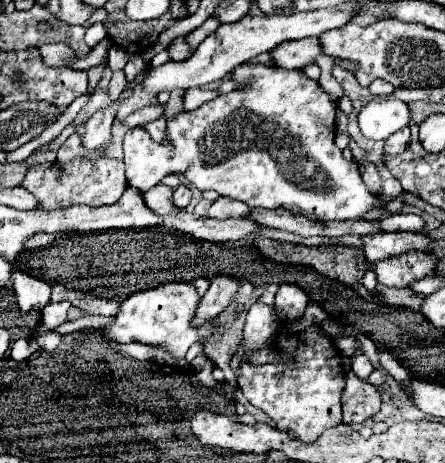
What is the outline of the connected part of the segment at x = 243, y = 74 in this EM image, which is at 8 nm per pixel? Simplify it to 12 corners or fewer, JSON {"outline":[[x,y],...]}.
{"outline":[[303,70],[127,132],[131,188],[181,172],[317,222],[383,208],[337,148],[337,100]]}

